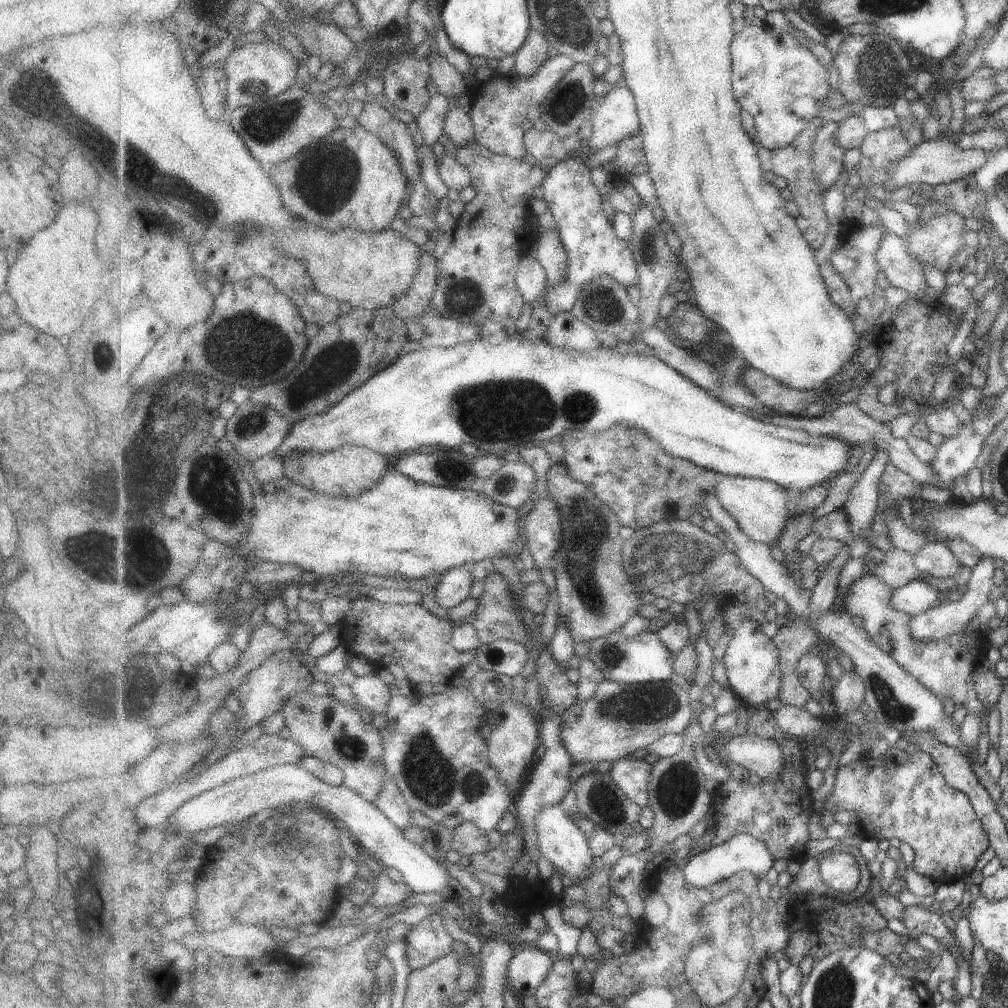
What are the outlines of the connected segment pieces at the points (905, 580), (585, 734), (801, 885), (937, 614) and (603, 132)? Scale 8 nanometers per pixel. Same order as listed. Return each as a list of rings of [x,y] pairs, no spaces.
[[[895,548],[887,552],[886,558],[879,564],[875,574],[880,575],[894,589],[900,589],[920,580],[920,573],[917,556]]]
[[[604,678],[591,698],[586,701],[578,701],[563,712],[563,743],[570,751],[576,764],[579,762],[599,763],[604,760],[614,763],[630,756],[644,746],[650,748],[657,740],[666,735],[682,734],[692,724],[696,710],[692,707],[688,689],[680,688],[671,681],[640,686],[639,684],[626,684]]]
[[[823,855],[806,857],[800,864],[800,870],[793,876],[786,886],[792,894],[814,894],[815,896],[837,897],[834,888],[828,886],[823,880],[820,872],[820,862]]]
[[[984,555],[983,561],[977,564],[971,573],[971,578],[966,584],[965,591],[956,595],[949,602],[944,602],[928,612],[916,615],[913,620],[913,633],[921,641],[939,641],[954,633],[962,633],[962,630],[974,620],[981,608],[990,600],[994,588],[996,588],[996,557]]]
[[[630,87],[612,88],[603,97],[595,99],[592,108],[593,131],[586,148],[598,150],[642,135],[639,106]]]

